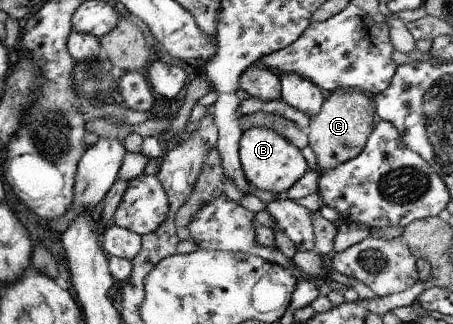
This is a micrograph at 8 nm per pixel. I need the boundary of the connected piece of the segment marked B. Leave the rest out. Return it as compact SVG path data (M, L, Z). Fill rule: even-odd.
M251 127L239 141L241 168L252 187L275 195L287 194L288 190L310 170L301 150L279 133L265 127Z

